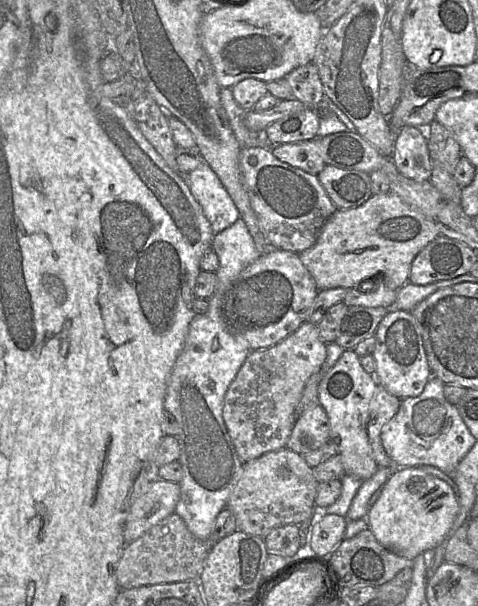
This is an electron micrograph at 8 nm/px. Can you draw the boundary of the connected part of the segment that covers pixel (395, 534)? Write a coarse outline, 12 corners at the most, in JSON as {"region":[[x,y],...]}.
{"region":[[420,468],[386,481],[366,521],[412,560],[447,539],[448,483]]}

